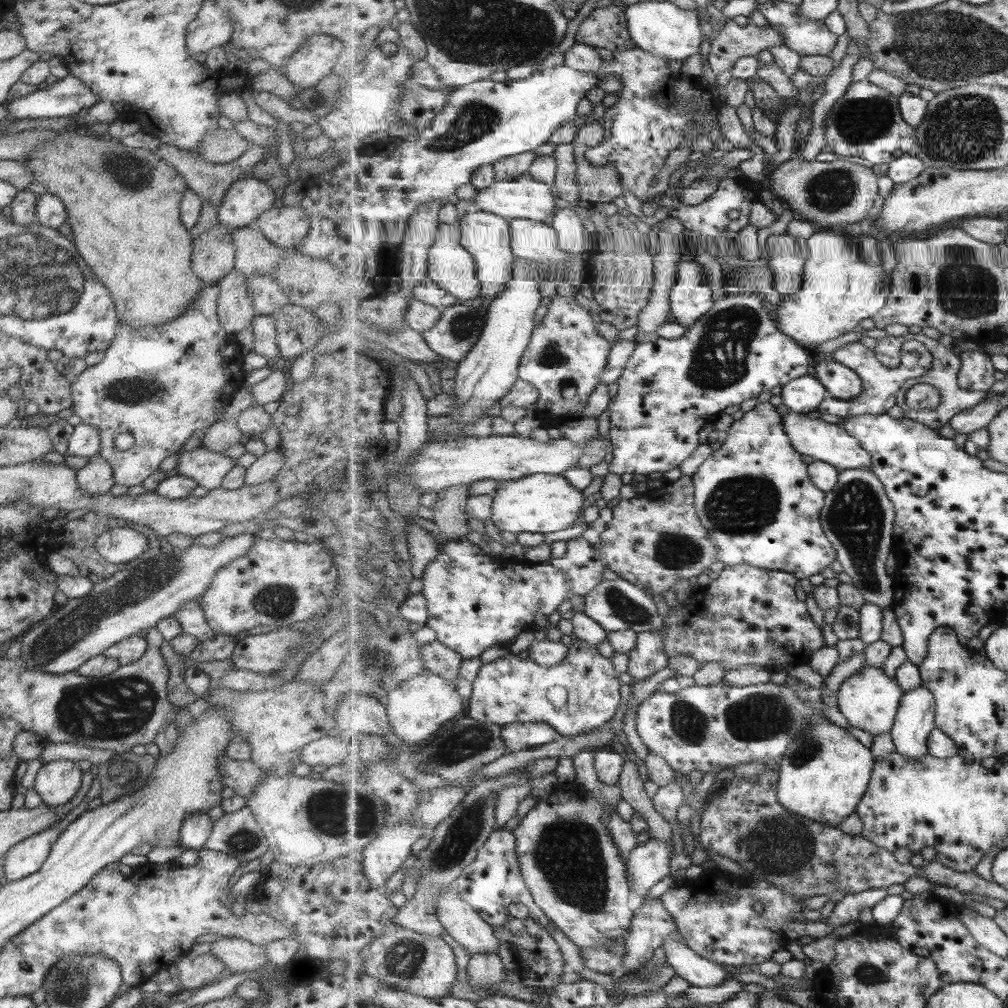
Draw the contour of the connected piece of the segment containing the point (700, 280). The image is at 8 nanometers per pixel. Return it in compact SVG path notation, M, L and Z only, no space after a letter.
M681 261L678 268L677 285L671 291L672 316L675 322L681 323L684 327L692 327L696 320L699 320L714 307L717 300L713 299L713 290L707 282L705 268L695 261Z

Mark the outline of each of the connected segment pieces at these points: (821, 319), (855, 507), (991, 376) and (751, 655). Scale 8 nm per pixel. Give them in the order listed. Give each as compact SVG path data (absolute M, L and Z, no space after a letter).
M822 230L813 233L805 242L809 257L806 259L803 288L795 296L789 296L786 299L783 297L772 316L783 334L796 340L802 347L818 348L847 332L853 332L861 324L861 320L873 319L886 306L892 283L887 281L887 271L881 265L869 266L867 262L863 262L857 247L841 233Z
M872 470L840 471L837 484L826 492L822 510L822 525L827 538L837 551L837 561L852 579L867 603L881 608L893 606L897 595L893 576L887 574L887 558L895 548L896 506L887 494L885 485Z
M983 350L963 351L960 356L962 366L959 370L959 387L969 391L991 390L997 382L991 355Z
M750 564L726 565L719 577L710 585L694 589L684 601L669 602L670 611L664 620L663 642L669 658L691 656L701 665L717 662L727 670L735 670L745 665L755 665L775 672L789 667L809 667L815 652L825 648L825 636L807 610L807 604L797 598L795 584L799 578L782 570L767 570Z

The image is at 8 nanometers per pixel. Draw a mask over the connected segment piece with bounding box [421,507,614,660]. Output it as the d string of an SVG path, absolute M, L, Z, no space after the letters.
M614 509L599 510L599 517L590 523L578 537L566 542L563 557L551 559L545 564L529 564L525 558L504 558L481 554L481 547L469 539L451 540L441 546L439 556L427 567L423 576L423 593L428 598L429 618L426 624L436 632L437 641L444 643L463 659L475 659L488 648L509 648L521 632L533 628L535 614L547 617L561 606L563 600L571 596L586 596L603 580L602 534L614 519Z

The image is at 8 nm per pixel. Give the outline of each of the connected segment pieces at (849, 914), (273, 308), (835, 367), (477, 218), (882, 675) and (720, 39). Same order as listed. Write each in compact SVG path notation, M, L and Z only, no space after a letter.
M873 888L872 890L845 895L832 909L831 914L825 919L832 928L839 928L843 924L859 922L859 912L865 908L873 908L883 898L887 898L885 888Z
M246 276L247 294L252 298L255 314L273 315L288 302L288 296L270 276Z
M834 358L821 359L814 370L815 375L833 397L848 401L864 391L864 382L857 372Z
M472 209L462 219L461 244L475 257L477 267L477 279L481 282L481 296L472 301L472 304L488 303L497 299L506 285L513 278L513 262L515 254L512 251L512 230L510 222L494 213L482 212Z
M866 666L845 681L839 692L837 707L851 726L866 730L876 737L894 727L903 694L905 692L899 687L896 678L889 677L881 668Z
M731 19L711 42L708 60L715 75L721 74L730 72L739 57L755 57L767 48L785 44L784 34L777 32L773 27L760 27L751 22L739 26Z

